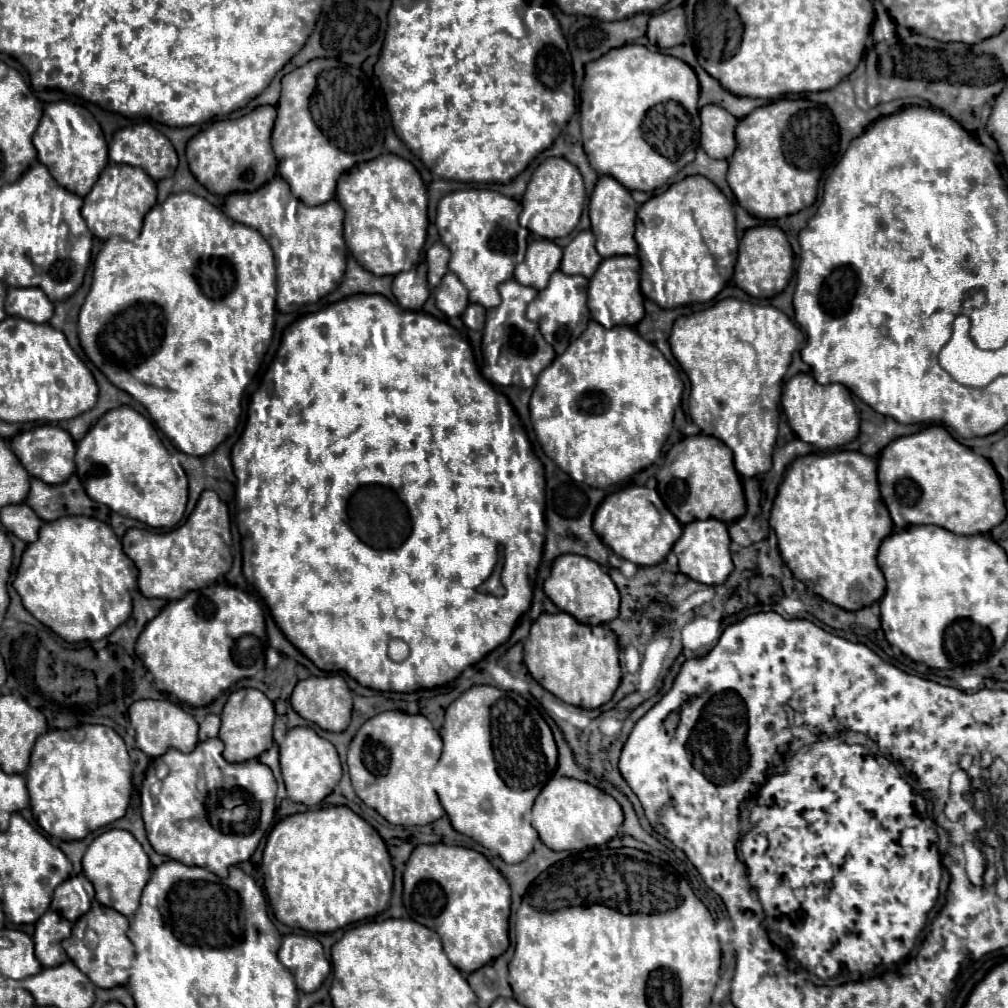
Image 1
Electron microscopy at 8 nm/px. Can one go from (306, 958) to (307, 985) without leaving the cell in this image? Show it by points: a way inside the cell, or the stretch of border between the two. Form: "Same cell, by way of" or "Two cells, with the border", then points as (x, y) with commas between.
Same cell, by way of (299, 981)

